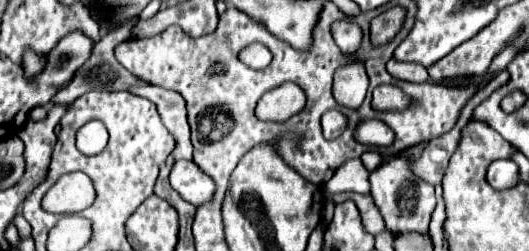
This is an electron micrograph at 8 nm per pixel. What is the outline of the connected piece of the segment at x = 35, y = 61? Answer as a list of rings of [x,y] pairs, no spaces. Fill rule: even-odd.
[[[27,50],[23,54],[23,68],[25,68],[27,76],[35,76],[43,68],[43,62],[41,62],[41,58],[33,50]]]

